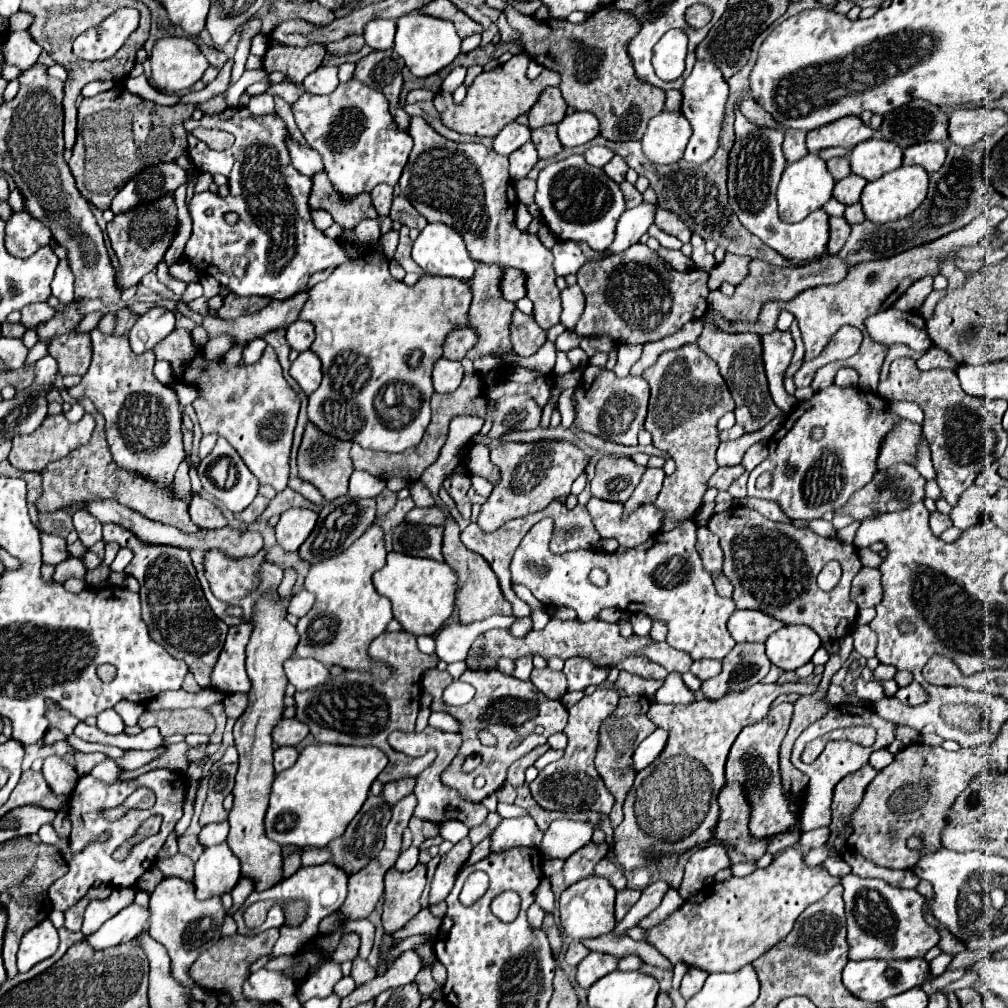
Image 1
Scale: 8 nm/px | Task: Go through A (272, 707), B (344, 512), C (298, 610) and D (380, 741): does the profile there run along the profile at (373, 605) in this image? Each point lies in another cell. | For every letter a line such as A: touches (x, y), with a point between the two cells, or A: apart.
A: touches (298, 637)
B: touches (344, 549)
C: touches (311, 606)
D: touches (376, 659)

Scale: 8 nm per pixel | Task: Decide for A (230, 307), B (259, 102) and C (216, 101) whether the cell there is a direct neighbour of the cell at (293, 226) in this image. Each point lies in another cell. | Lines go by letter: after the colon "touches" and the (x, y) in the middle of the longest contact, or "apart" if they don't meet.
A: touches (250, 295)
B: touches (258, 116)
C: touches (217, 113)

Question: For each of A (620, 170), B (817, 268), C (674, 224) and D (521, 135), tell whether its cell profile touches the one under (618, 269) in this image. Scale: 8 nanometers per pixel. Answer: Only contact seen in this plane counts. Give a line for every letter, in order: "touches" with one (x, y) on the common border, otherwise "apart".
A: apart
B: touches (707, 301)
C: apart
D: apart

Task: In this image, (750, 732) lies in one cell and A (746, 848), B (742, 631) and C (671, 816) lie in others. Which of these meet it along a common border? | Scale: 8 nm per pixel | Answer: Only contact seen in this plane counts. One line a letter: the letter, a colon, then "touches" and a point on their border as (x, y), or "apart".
A: touches (749, 810)
B: apart
C: touches (735, 740)

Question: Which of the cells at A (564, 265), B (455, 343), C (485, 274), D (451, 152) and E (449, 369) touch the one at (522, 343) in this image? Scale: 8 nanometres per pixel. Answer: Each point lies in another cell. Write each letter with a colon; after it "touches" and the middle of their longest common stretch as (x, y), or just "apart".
A: apart
B: apart
C: touches (508, 330)
D: touches (538, 323)
E: apart

